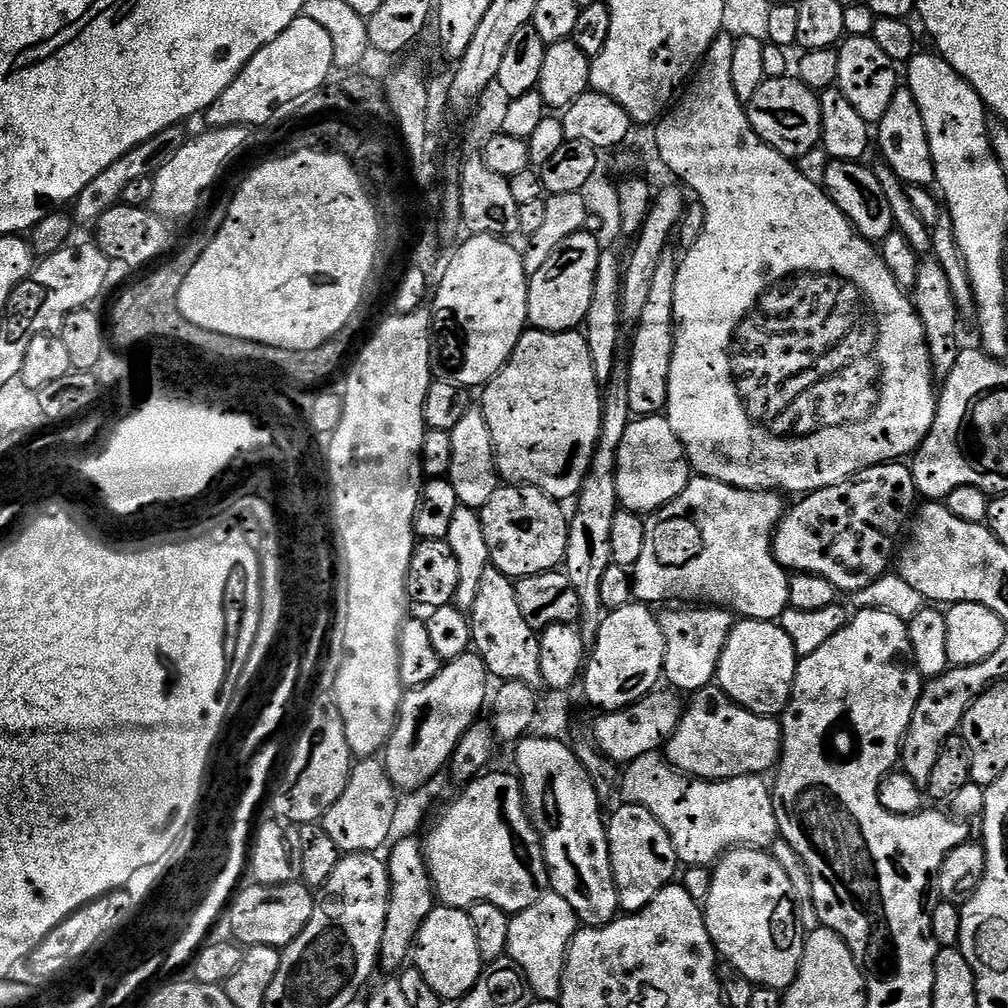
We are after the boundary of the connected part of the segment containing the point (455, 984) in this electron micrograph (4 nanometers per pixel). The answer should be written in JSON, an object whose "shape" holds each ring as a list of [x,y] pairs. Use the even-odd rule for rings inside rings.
{"shape":[[[433,907],[416,935],[414,967],[444,1002],[459,1002],[479,982],[482,961],[478,954],[478,938],[474,938],[474,922],[470,922],[465,909]]]}

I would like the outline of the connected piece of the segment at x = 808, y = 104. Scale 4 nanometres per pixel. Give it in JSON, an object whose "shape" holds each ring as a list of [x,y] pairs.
{"shape":[[[788,76],[765,79],[764,84],[758,86],[758,94],[746,101],[746,111],[750,126],[758,133],[760,139],[783,156],[798,158],[802,154],[810,154],[810,150],[820,144],[820,98],[800,80]]]}

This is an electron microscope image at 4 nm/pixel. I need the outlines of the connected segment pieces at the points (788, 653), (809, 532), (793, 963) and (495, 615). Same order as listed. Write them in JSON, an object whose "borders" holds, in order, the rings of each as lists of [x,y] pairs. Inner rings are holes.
{"borders":[[[[741,619],[733,623],[730,638],[718,662],[715,683],[736,704],[759,716],[779,717],[792,700],[798,657],[790,634],[771,620]]],[[[907,463],[875,464],[863,468],[858,476],[859,478],[851,482],[835,484],[797,499],[800,501],[785,511],[784,517],[776,526],[776,535],[772,538],[772,552],[785,570],[792,574],[820,576],[830,582],[830,586],[834,586],[840,594],[861,592],[878,582],[878,578],[889,575],[891,568],[888,567],[891,564],[893,567],[894,557],[898,552],[898,541],[906,525],[913,519],[914,509],[917,507],[916,500],[918,501],[912,469]]],[[[734,848],[725,852],[715,865],[710,886],[710,898],[703,901],[704,921],[717,953],[724,956],[731,967],[742,973],[753,986],[787,990],[800,969],[804,953],[805,929],[800,929],[797,894],[786,870],[772,856],[771,851],[758,848]]],[[[489,567],[482,574],[482,586],[478,586],[478,602],[470,613],[472,642],[475,651],[488,668],[489,677],[503,682],[526,682],[526,686],[539,689],[544,684],[540,661],[540,638],[537,629],[531,628],[522,618],[518,607],[518,594],[513,577],[502,570]]]]}

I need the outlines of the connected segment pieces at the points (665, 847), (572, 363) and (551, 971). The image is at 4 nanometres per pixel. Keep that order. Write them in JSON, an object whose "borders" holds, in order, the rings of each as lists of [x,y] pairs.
{"borders":[[[[627,802],[621,805],[606,820],[608,849],[621,909],[631,914],[641,912],[665,886],[677,879],[678,861],[674,842],[670,842],[670,834],[666,834],[666,826],[662,826],[662,822],[658,822],[658,818],[650,814],[648,807]]],[[[525,330],[504,369],[483,385],[483,392],[478,407],[484,412],[486,426],[490,426],[490,438],[496,451],[496,470],[501,481],[512,486],[537,488],[557,502],[565,502],[571,496],[571,500],[579,497],[599,442],[604,408],[602,385],[596,381],[587,335],[580,330]]],[[[545,894],[537,904],[511,917],[507,955],[518,962],[535,999],[559,1001],[568,946],[576,937],[577,931],[576,911],[572,909],[570,902],[566,902],[566,898],[555,894]]]]}

